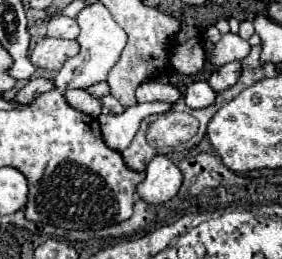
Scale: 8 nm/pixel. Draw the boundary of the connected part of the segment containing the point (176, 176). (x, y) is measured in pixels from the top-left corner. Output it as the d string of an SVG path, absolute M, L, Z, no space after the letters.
M155 156L145 170L145 180L137 186L137 194L147 204L163 204L179 192L181 182L179 168L167 156Z

